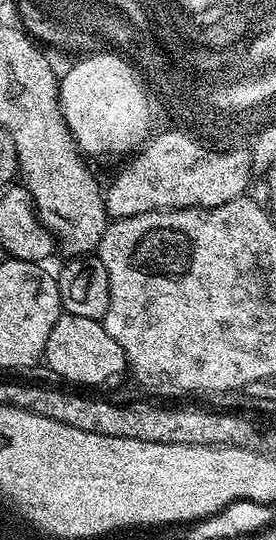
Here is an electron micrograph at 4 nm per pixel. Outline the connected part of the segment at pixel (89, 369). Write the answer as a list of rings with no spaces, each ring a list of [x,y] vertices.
[[[62,313],[47,337],[43,362],[59,377],[66,378],[69,382],[78,382],[81,386],[97,386],[100,382],[115,377],[127,366],[123,348],[119,348],[119,344],[111,340],[111,336],[98,319],[67,313]]]

